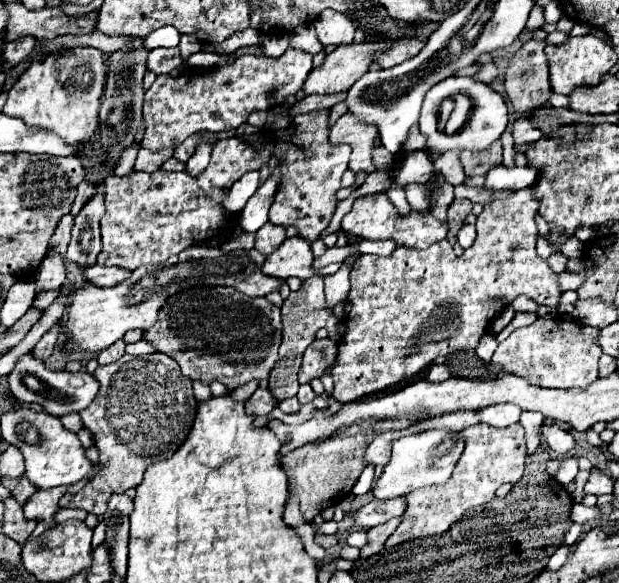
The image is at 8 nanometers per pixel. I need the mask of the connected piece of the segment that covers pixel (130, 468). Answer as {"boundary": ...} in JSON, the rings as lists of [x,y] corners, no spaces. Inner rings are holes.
{"boundary":[[[165,353],[143,357],[123,355],[111,365],[97,367],[93,377],[99,381],[99,393],[79,415],[95,437],[103,471],[99,471],[79,493],[65,493],[59,499],[59,507],[103,515],[109,495],[135,489],[151,463],[169,459],[177,447],[181,447],[197,415],[197,399],[191,379],[187,379],[179,365]]]}

